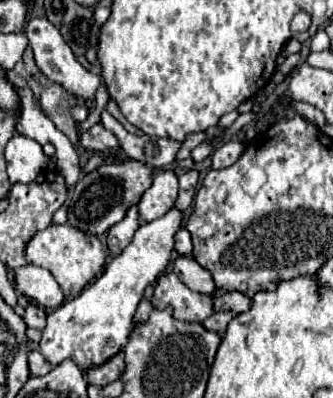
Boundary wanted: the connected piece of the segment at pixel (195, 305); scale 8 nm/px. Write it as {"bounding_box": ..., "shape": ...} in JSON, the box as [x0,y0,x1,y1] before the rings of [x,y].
{"bounding_box":[151,272,219,322],"shape":[[[165,272],[157,278],[155,294],[151,298],[153,308],[163,310],[167,306],[173,308],[173,316],[183,322],[203,322],[209,318],[213,310],[213,300],[219,296],[219,290],[213,294],[201,294],[189,290],[175,272]]]}

